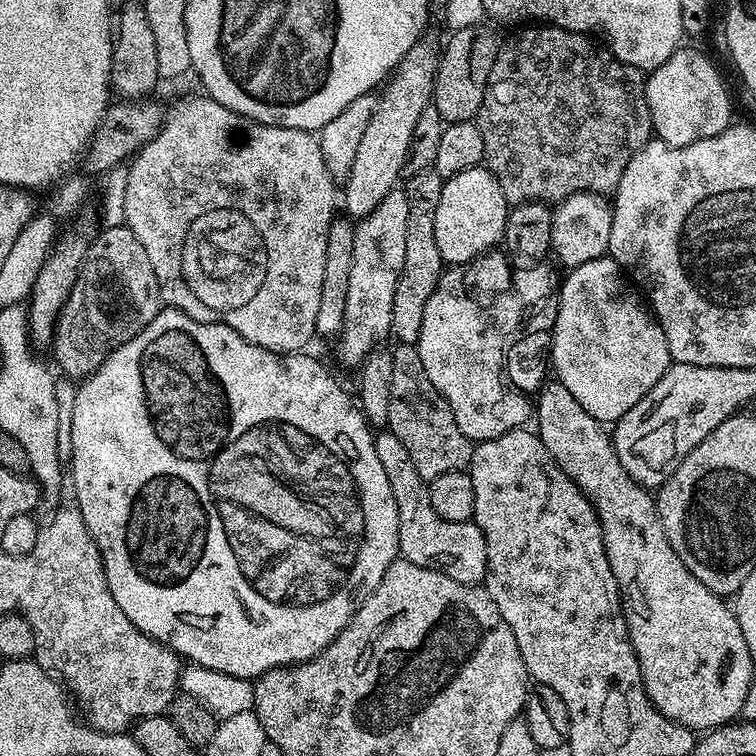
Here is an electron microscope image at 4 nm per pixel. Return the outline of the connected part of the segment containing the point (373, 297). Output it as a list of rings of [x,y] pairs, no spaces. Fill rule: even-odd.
[[[394,190],[374,206],[368,216],[359,217],[354,234],[354,263],[350,266],[350,290],[346,290],[346,318],[342,330],[335,337],[336,356],[346,367],[355,369],[364,363],[373,350],[385,343],[392,334],[390,318],[394,311],[394,286],[398,286],[398,274],[402,274],[402,262],[406,262],[406,222],[410,206],[403,191]]]

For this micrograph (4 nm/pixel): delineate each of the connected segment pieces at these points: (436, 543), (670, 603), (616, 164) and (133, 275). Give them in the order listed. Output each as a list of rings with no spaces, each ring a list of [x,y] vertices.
[[[380,430],[374,436],[374,450],[378,450],[378,462],[386,470],[386,479],[390,481],[390,490],[394,490],[394,506],[398,506],[398,546],[403,559],[414,562],[414,566],[426,566],[454,578],[454,582],[463,584],[484,584],[484,575],[488,572],[486,558],[486,538],[482,530],[472,520],[466,522],[446,522],[430,506],[428,485],[414,470],[406,446],[393,432]]]
[[[559,382],[545,383],[540,388],[535,399],[537,399],[534,400],[534,424],[536,420],[534,431],[536,435],[540,437],[540,441],[546,446],[550,458],[554,458],[556,465],[575,482],[578,490],[582,490],[585,498],[592,503],[598,522],[602,526],[602,538],[606,546],[606,558],[610,558],[610,570],[614,570],[614,578],[618,582],[620,601],[624,607],[624,617],[626,618],[626,626],[628,627],[628,637],[634,646],[634,654],[638,658],[638,666],[642,670],[642,682],[644,683],[644,689],[650,698],[650,702],[666,718],[670,718],[676,724],[681,724],[693,730],[723,728],[725,724],[733,723],[740,716],[742,706],[746,702],[746,694],[750,690],[752,683],[754,683],[754,676],[752,676],[754,661],[751,658],[750,650],[747,649],[746,640],[742,634],[742,627],[739,626],[736,620],[735,611],[729,605],[727,608],[724,605],[727,603],[717,596],[715,592],[711,592],[709,588],[702,586],[702,582],[698,582],[698,578],[694,578],[694,574],[690,574],[690,570],[686,570],[682,558],[678,558],[678,554],[674,554],[674,546],[670,546],[670,542],[666,538],[666,530],[662,526],[660,516],[656,513],[656,502],[653,493],[649,489],[643,488],[638,482],[634,482],[634,478],[630,478],[630,474],[626,474],[622,462],[618,462],[618,454],[612,445],[609,429],[590,414],[586,414],[586,410],[582,410],[582,405],[574,399],[574,394],[570,394],[570,390],[566,390],[566,386],[562,386]]]
[[[524,26],[516,31],[520,30],[521,32],[514,33],[505,44],[503,41],[497,47],[496,61],[490,70],[486,94],[482,98],[480,113],[476,115],[474,121],[482,130],[484,164],[488,171],[494,174],[494,178],[498,178],[498,186],[502,186],[502,194],[507,198],[509,205],[538,202],[555,206],[576,192],[615,193],[618,182],[622,182],[622,174],[630,158],[654,136],[650,106],[646,102],[646,90],[644,89],[645,73],[641,69],[622,62],[614,53],[608,51],[603,43],[597,42],[591,35],[583,32],[571,32],[555,26]]]
[[[126,226],[105,227],[103,231],[88,245],[84,264],[70,298],[62,306],[50,345],[51,351],[56,351],[57,366],[76,382],[93,376],[111,352],[154,322],[162,307],[158,278],[142,242]]]

